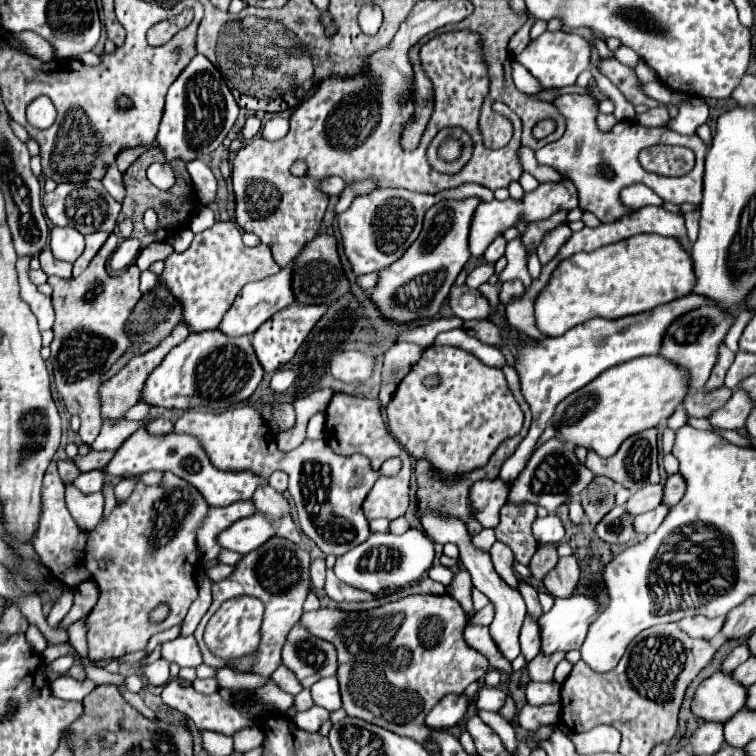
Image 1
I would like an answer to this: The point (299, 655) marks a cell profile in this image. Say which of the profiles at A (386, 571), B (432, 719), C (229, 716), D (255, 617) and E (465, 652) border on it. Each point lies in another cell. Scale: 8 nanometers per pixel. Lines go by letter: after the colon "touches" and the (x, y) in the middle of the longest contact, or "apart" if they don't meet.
A: apart
B: apart
C: apart
D: apart
E: touches (324, 640)

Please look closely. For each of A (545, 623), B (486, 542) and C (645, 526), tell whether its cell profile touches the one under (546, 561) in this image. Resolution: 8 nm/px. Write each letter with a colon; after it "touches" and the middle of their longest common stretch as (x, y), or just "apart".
A: apart
B: apart
C: apart

